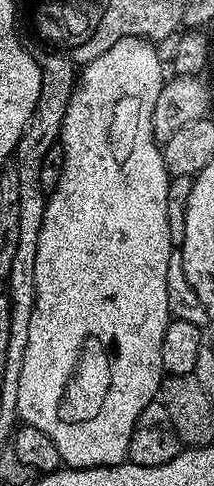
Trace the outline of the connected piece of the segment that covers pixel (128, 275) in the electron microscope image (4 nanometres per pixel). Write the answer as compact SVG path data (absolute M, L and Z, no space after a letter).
M145 38L120 40L116 44L112 44L112 48L104 52L102 56L97 56L96 60L92 60L91 63L81 67L80 81L75 85L72 96L68 100L64 124L62 125L60 145L64 152L64 168L60 172L60 180L56 184L56 188L47 197L44 220L40 224L40 240L36 244L36 276L34 277L36 280L36 304L32 308L32 320L28 324L28 348L24 348L24 360L20 364L20 384L16 388L16 404L18 405L19 419L25 425L40 428L40 432L44 432L44 436L48 436L48 440L52 440L52 444L56 444L56 452L60 452L63 463L67 467L76 470L87 470L93 466L120 466L127 461L130 456L130 441L132 440L136 420L140 416L140 412L144 412L144 408L148 408L148 404L159 397L162 389L164 371L162 369L160 348L164 344L164 332L172 320L168 308L168 256L172 252L170 237L168 236L168 184L172 176L166 171L161 145L154 140L154 125L152 124L152 112L156 112L156 96L160 96L164 85L162 70L164 70L164 64L158 59L155 43Z

